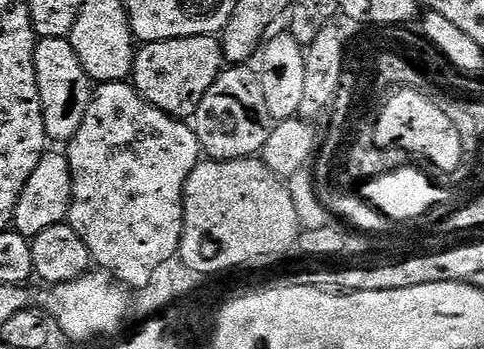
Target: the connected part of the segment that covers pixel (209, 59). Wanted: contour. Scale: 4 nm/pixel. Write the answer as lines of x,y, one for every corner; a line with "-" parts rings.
195,35
181,39
167,39
143,44
136,52
130,82
136,92
150,105
162,109
167,115
185,121
195,116
206,89
214,85
226,66
221,40
214,35

